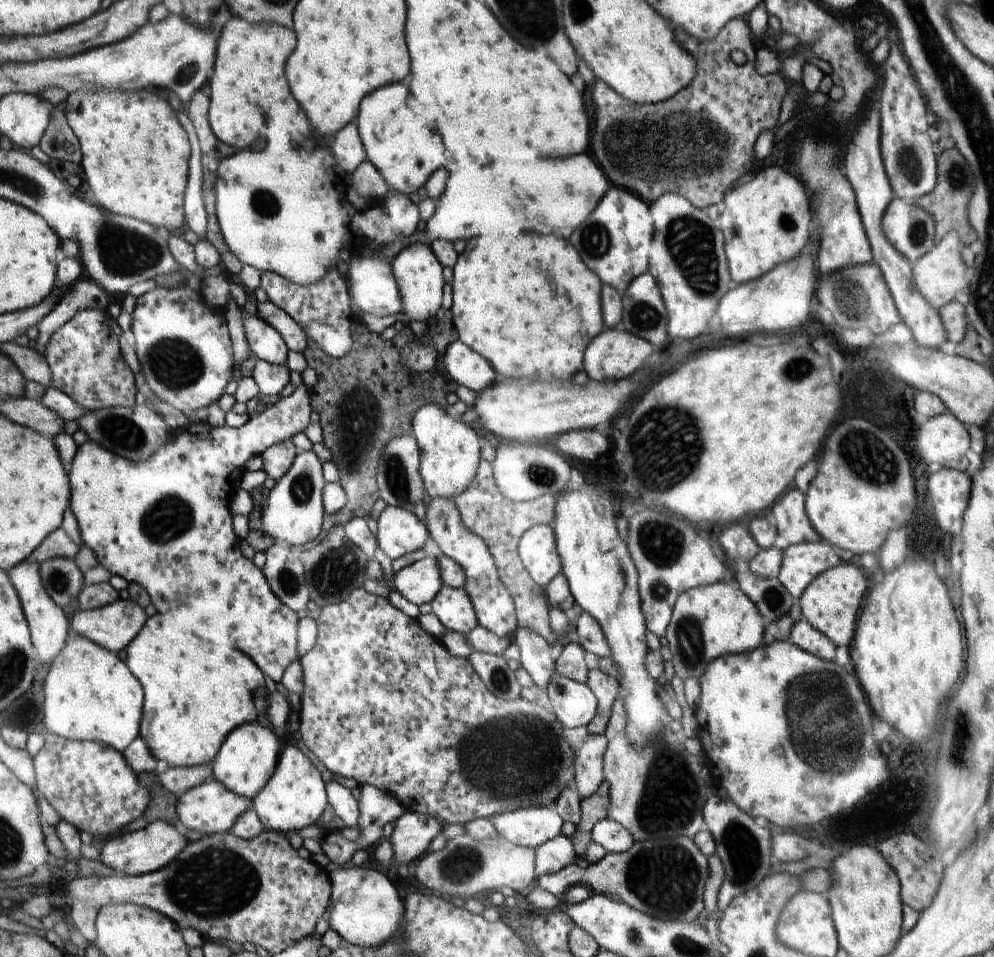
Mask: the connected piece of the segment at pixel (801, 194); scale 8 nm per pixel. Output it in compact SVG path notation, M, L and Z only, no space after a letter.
M768 167L743 182L738 188L726 192L717 220L724 233L725 253L728 257L730 272L733 274L734 282L739 285L759 279L768 271L774 270L780 263L800 255L800 250L807 246L806 242L810 238L812 214L810 214L804 186L782 168Z

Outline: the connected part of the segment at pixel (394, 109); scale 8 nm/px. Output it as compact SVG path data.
M390 84L390 88L382 87L372 96L366 95L360 104L360 112L356 120L359 135L369 161L377 168L377 173L388 184L390 190L414 197L416 190L420 190L428 176L436 172L440 166L446 166L446 150L436 126L430 126L424 115L423 106L414 98L406 84Z

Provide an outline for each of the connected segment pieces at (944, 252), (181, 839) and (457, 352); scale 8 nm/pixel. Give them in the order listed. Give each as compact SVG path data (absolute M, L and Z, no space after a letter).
M950 231L944 240L937 241L932 250L921 256L917 263L911 265L913 285L928 301L928 304L936 310L944 307L944 304L948 304L956 296L958 290L967 292L967 289L964 289L964 286L968 284L964 278L966 268L960 258L960 246L962 246L960 236L956 236L956 232Z
M157 820L148 823L146 828L122 834L108 841L101 850L100 858L106 866L126 875L145 875L168 867L190 842L185 834L180 834L174 825Z
M460 339L447 346L444 364L458 385L462 384L476 393L490 387L498 378L493 366Z

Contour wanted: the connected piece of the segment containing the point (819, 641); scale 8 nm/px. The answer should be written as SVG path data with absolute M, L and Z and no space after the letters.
M804 618L797 620L791 630L790 640L805 649L806 652L813 653L814 656L821 657L824 660L834 662L833 641L820 632L817 628Z

